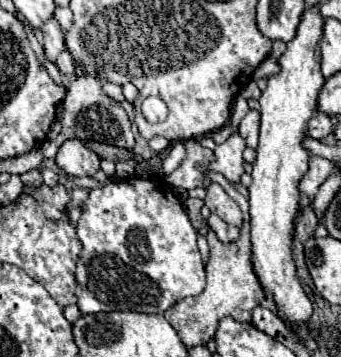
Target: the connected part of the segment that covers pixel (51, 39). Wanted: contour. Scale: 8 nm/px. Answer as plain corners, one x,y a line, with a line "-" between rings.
54,16
42,26
42,34
44,34
44,56
46,60
56,62
56,56
66,48
66,44
64,44
64,30
60,28

